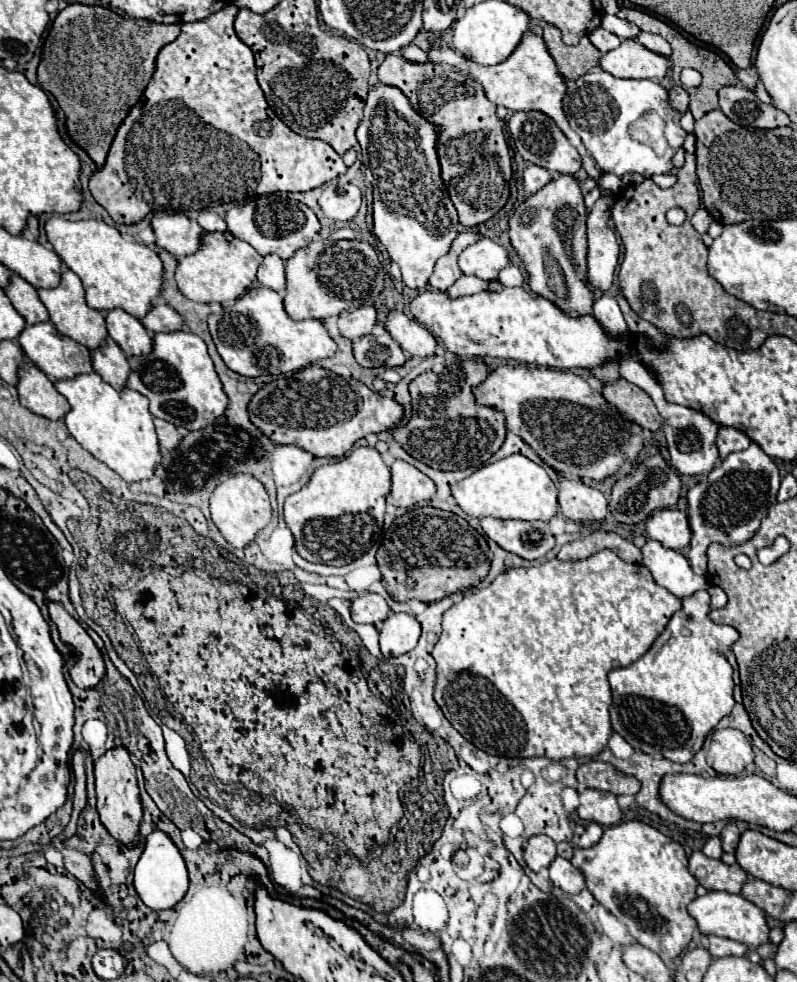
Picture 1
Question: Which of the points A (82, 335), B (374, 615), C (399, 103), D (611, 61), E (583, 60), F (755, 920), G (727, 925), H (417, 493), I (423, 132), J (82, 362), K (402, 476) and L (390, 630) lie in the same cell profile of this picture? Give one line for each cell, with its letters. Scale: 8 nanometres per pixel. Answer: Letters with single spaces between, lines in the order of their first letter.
A
B
C I
D
E
F G
H K
J
L

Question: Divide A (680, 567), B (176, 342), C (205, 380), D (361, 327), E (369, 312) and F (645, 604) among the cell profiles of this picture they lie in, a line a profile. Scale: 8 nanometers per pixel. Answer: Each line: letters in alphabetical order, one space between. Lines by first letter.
A
B C
D E
F

